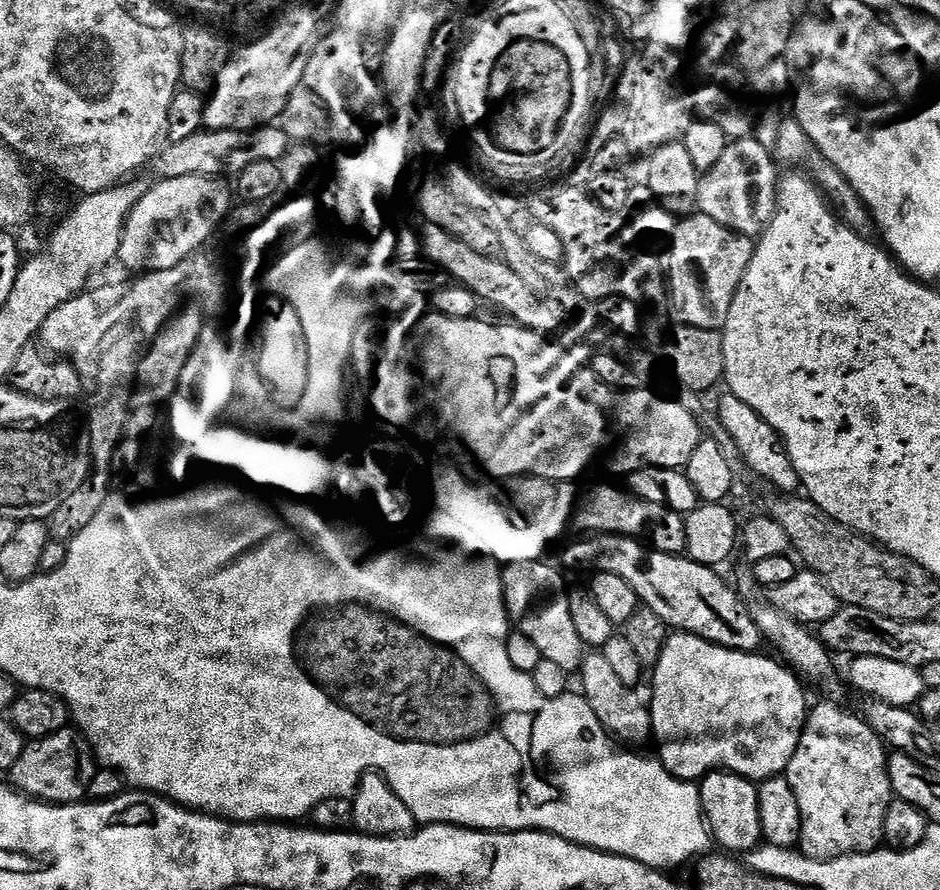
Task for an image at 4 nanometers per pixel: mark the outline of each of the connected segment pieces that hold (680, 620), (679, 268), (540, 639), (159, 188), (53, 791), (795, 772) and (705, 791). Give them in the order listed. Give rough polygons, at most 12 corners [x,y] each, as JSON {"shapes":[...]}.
{"shapes":[[[584,534],[565,569],[630,582],[669,629],[755,653],[743,597],[686,554]],[[703,214],[667,245],[677,325],[720,330],[756,244]],[[540,558],[503,569],[515,631],[579,673],[586,649],[561,569]],[[223,179],[153,183],[122,225],[119,263],[170,270],[230,212]],[[69,726],[28,740],[14,762],[17,792],[79,804],[98,761]],[[836,702],[807,713],[786,779],[803,847],[877,851],[889,749]],[[717,770],[698,787],[712,839],[732,854],[761,847],[760,790]]]}

